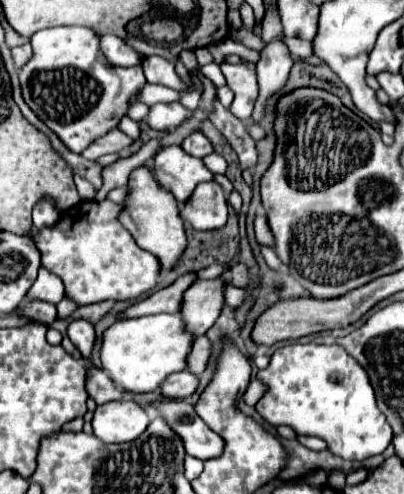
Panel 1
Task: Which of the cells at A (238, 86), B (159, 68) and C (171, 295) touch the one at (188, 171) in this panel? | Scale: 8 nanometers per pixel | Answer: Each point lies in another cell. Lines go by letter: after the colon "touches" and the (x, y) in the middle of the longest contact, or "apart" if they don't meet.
A: apart
B: apart
C: apart

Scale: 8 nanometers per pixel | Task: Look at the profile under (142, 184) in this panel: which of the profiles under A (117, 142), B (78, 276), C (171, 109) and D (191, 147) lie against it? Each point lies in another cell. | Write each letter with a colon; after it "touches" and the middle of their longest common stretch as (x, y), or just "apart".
A: apart
B: touches (136, 241)
C: apart
D: apart

